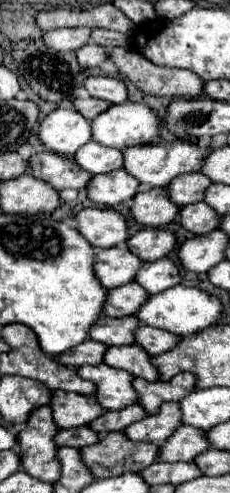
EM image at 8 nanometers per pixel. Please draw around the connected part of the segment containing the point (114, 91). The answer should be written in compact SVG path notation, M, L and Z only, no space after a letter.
M93 76L93 78L87 78L87 82L83 86L89 92L89 96L93 96L93 98L109 100L113 104L127 102L127 86L119 78Z

